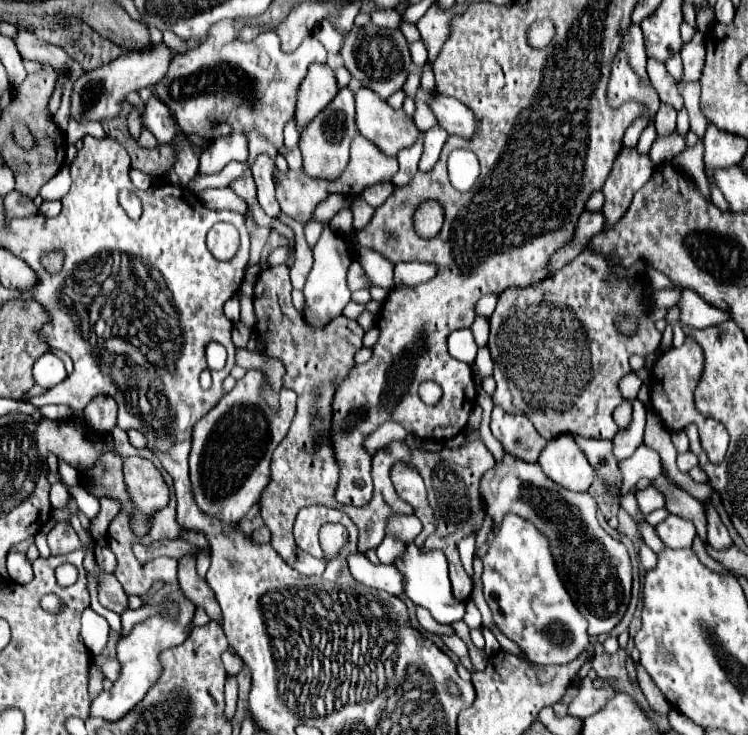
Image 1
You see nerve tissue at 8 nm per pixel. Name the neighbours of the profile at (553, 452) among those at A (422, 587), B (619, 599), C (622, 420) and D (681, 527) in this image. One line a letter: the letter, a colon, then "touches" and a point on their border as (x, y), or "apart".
A: apart
B: touches (556, 481)
C: apart
D: apart

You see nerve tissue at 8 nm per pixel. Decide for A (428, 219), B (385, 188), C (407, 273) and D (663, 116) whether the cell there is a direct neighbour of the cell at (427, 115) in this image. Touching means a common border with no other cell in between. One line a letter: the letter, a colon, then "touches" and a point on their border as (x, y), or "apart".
A: apart
B: apart
C: apart
D: apart

